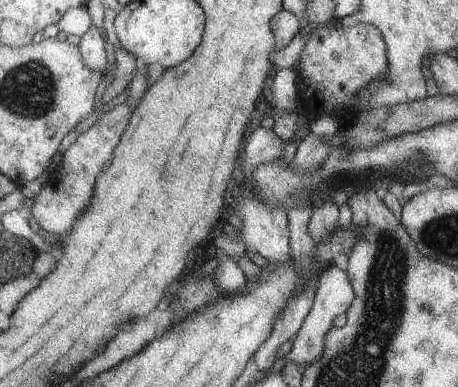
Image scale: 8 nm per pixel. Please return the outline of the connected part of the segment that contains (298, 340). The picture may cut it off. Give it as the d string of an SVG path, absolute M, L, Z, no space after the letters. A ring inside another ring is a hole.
M329 264L325 271L321 271L319 281L316 283L311 309L309 309L309 313L303 319L301 327L295 327L294 329L291 351L285 356L287 360L297 363L302 369L305 369L305 365L313 363L325 351L325 335L333 328L333 319L339 313L348 310L354 298L351 281L348 280L348 275L345 272L338 269L334 264Z

